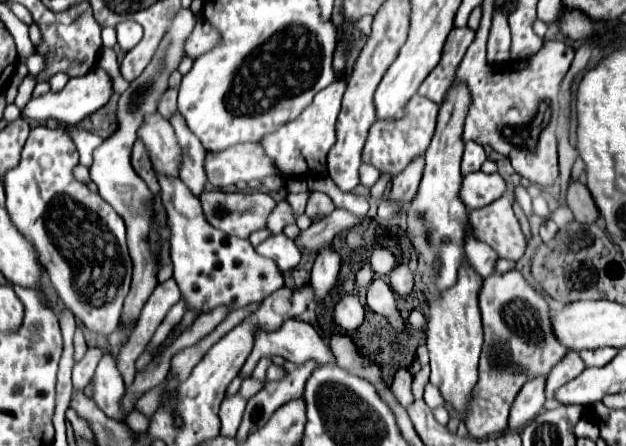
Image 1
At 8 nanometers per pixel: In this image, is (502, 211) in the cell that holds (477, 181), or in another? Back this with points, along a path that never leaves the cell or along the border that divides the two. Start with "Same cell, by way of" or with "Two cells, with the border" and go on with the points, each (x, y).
Two cells, with the border (468, 211), (485, 208), (488, 204), (492, 204), (493, 201), (499, 200), (503, 195), (508, 194)

